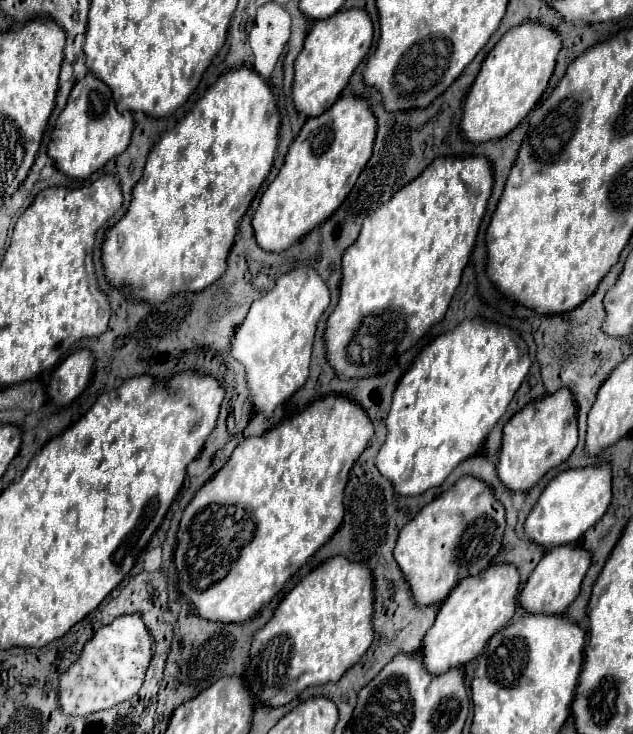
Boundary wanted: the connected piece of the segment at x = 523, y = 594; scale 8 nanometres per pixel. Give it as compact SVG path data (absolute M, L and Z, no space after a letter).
M557 546L551 548L537 568L531 572L527 584L519 592L519 604L527 614L563 614L567 606L577 598L583 576L589 568L589 552L581 546Z

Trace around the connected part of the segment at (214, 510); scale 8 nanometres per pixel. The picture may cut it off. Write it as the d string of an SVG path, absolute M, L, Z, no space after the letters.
M329 394L267 434L245 438L233 450L231 460L189 502L177 530L173 554L177 588L201 618L227 624L245 622L281 592L285 582L339 528L349 470L367 448L371 436L373 426L365 410L343 396Z

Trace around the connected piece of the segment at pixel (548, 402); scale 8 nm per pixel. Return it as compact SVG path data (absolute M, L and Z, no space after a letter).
M557 390L527 404L503 428L497 476L511 492L529 492L551 468L569 458L577 446L577 406L569 390Z

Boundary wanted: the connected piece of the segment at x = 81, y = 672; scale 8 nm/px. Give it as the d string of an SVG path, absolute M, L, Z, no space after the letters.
M127 614L115 618L111 624L101 626L95 636L85 644L81 658L69 666L61 676L59 702L65 714L85 716L97 710L111 708L135 696L143 684L149 660L153 656L153 638L145 628L141 616Z

